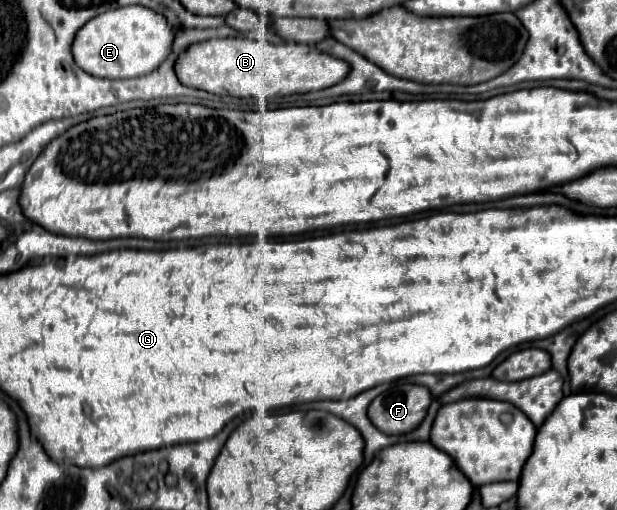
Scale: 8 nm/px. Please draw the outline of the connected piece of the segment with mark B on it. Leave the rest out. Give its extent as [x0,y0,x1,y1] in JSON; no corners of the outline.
[176,37,348,99]

